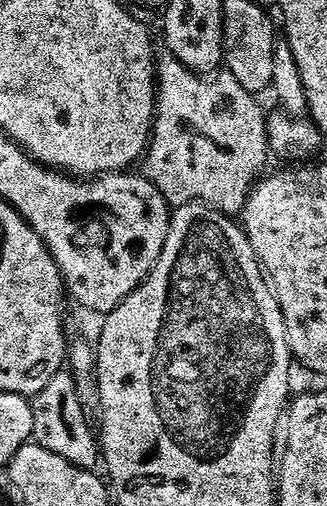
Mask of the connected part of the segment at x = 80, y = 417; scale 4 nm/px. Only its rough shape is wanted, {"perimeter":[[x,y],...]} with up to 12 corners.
{"perimeter":[[63,370],[32,400],[33,443],[100,464],[78,381]]}

